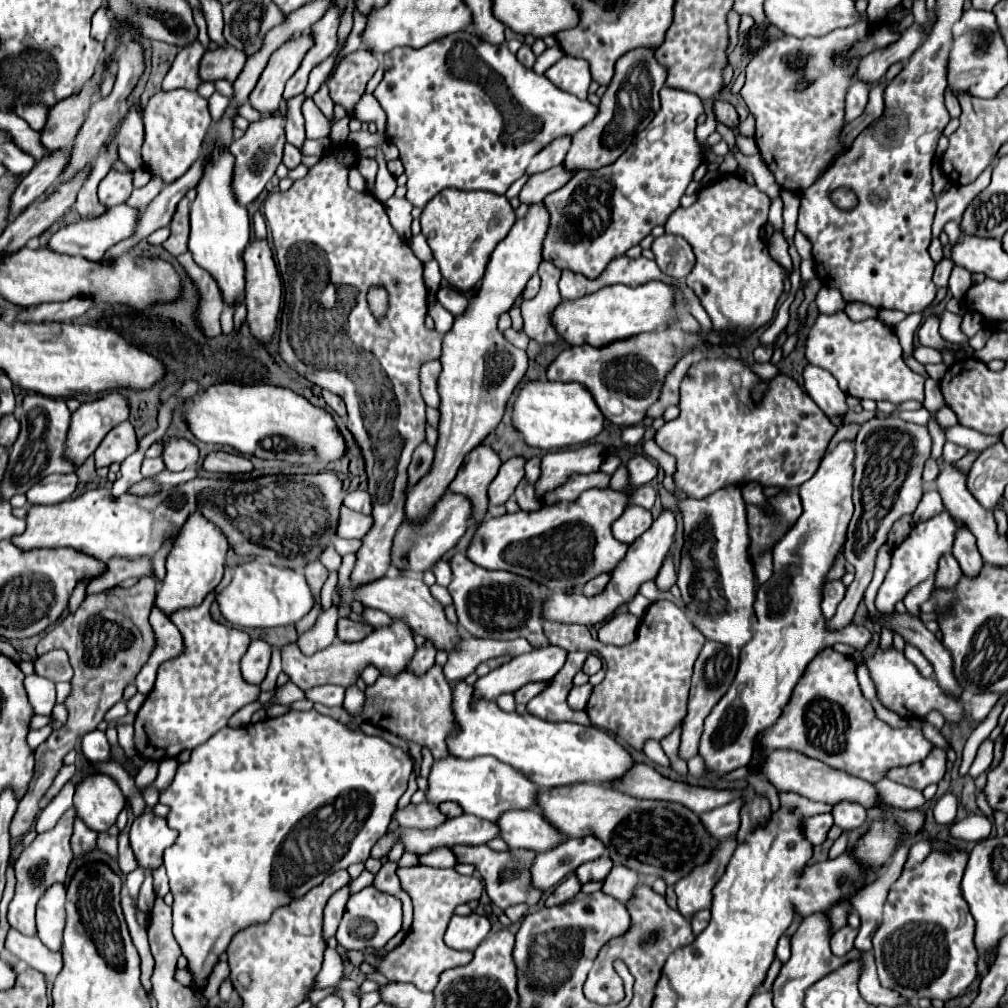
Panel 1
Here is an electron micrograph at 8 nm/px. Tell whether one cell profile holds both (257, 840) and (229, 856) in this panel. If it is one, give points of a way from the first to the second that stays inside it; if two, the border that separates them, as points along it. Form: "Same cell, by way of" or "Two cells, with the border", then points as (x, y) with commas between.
Same cell, by way of (247, 848)

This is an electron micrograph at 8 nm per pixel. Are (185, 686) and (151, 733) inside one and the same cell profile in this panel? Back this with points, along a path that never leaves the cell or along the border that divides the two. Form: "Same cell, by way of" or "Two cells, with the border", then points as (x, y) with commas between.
Same cell, by way of (184, 726), (154, 730)

